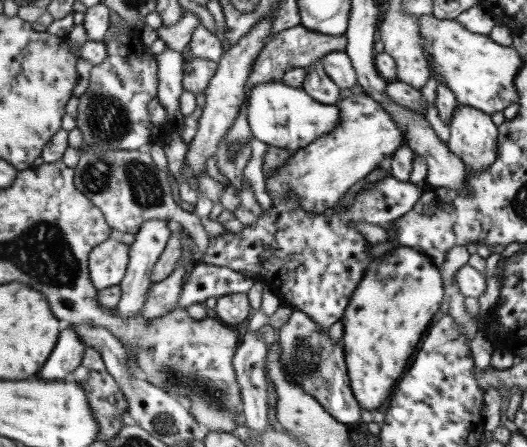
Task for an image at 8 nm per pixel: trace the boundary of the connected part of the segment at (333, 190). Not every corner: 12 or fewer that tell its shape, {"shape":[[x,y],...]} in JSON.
{"shape":[[365,93],[340,123],[264,176],[319,214],[406,145]]}

